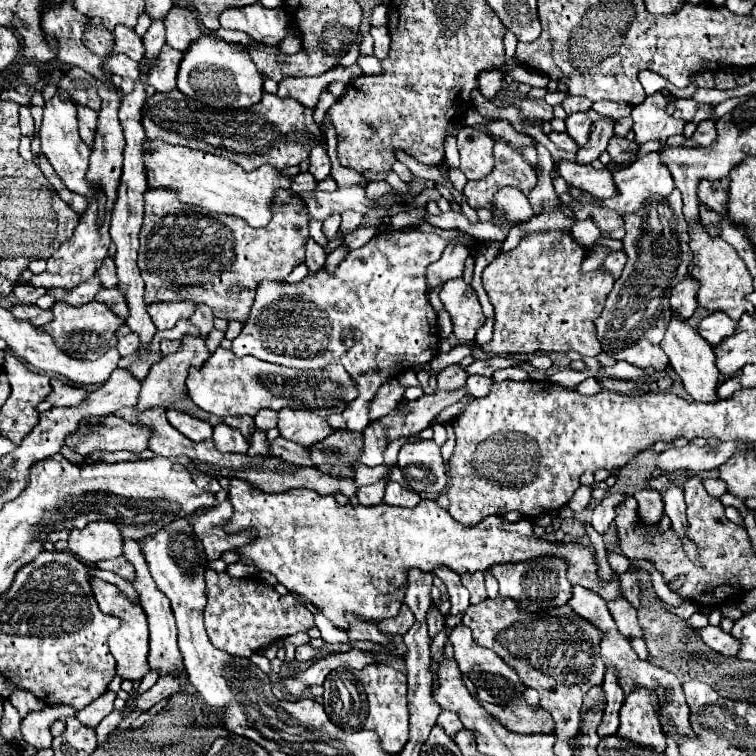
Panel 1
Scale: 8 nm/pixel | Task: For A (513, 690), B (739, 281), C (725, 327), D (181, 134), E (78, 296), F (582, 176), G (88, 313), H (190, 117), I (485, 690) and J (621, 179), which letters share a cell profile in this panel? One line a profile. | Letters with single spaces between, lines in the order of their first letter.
A I
B
C
D H
E
F
G
J

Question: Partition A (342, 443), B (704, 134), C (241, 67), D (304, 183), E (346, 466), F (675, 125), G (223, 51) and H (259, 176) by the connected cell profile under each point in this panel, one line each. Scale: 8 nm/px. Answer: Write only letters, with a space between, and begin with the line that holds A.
A E
B
C G
D
F
H

